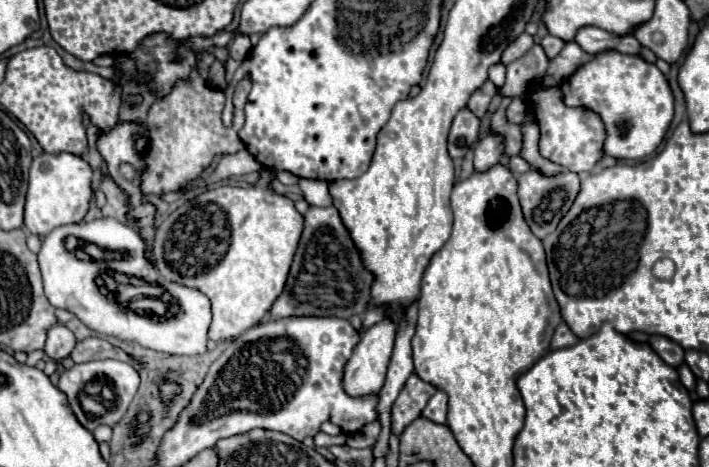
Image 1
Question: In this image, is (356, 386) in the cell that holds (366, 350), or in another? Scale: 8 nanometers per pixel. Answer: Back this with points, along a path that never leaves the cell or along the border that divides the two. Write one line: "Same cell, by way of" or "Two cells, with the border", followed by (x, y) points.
Same cell, by way of (365, 368)

